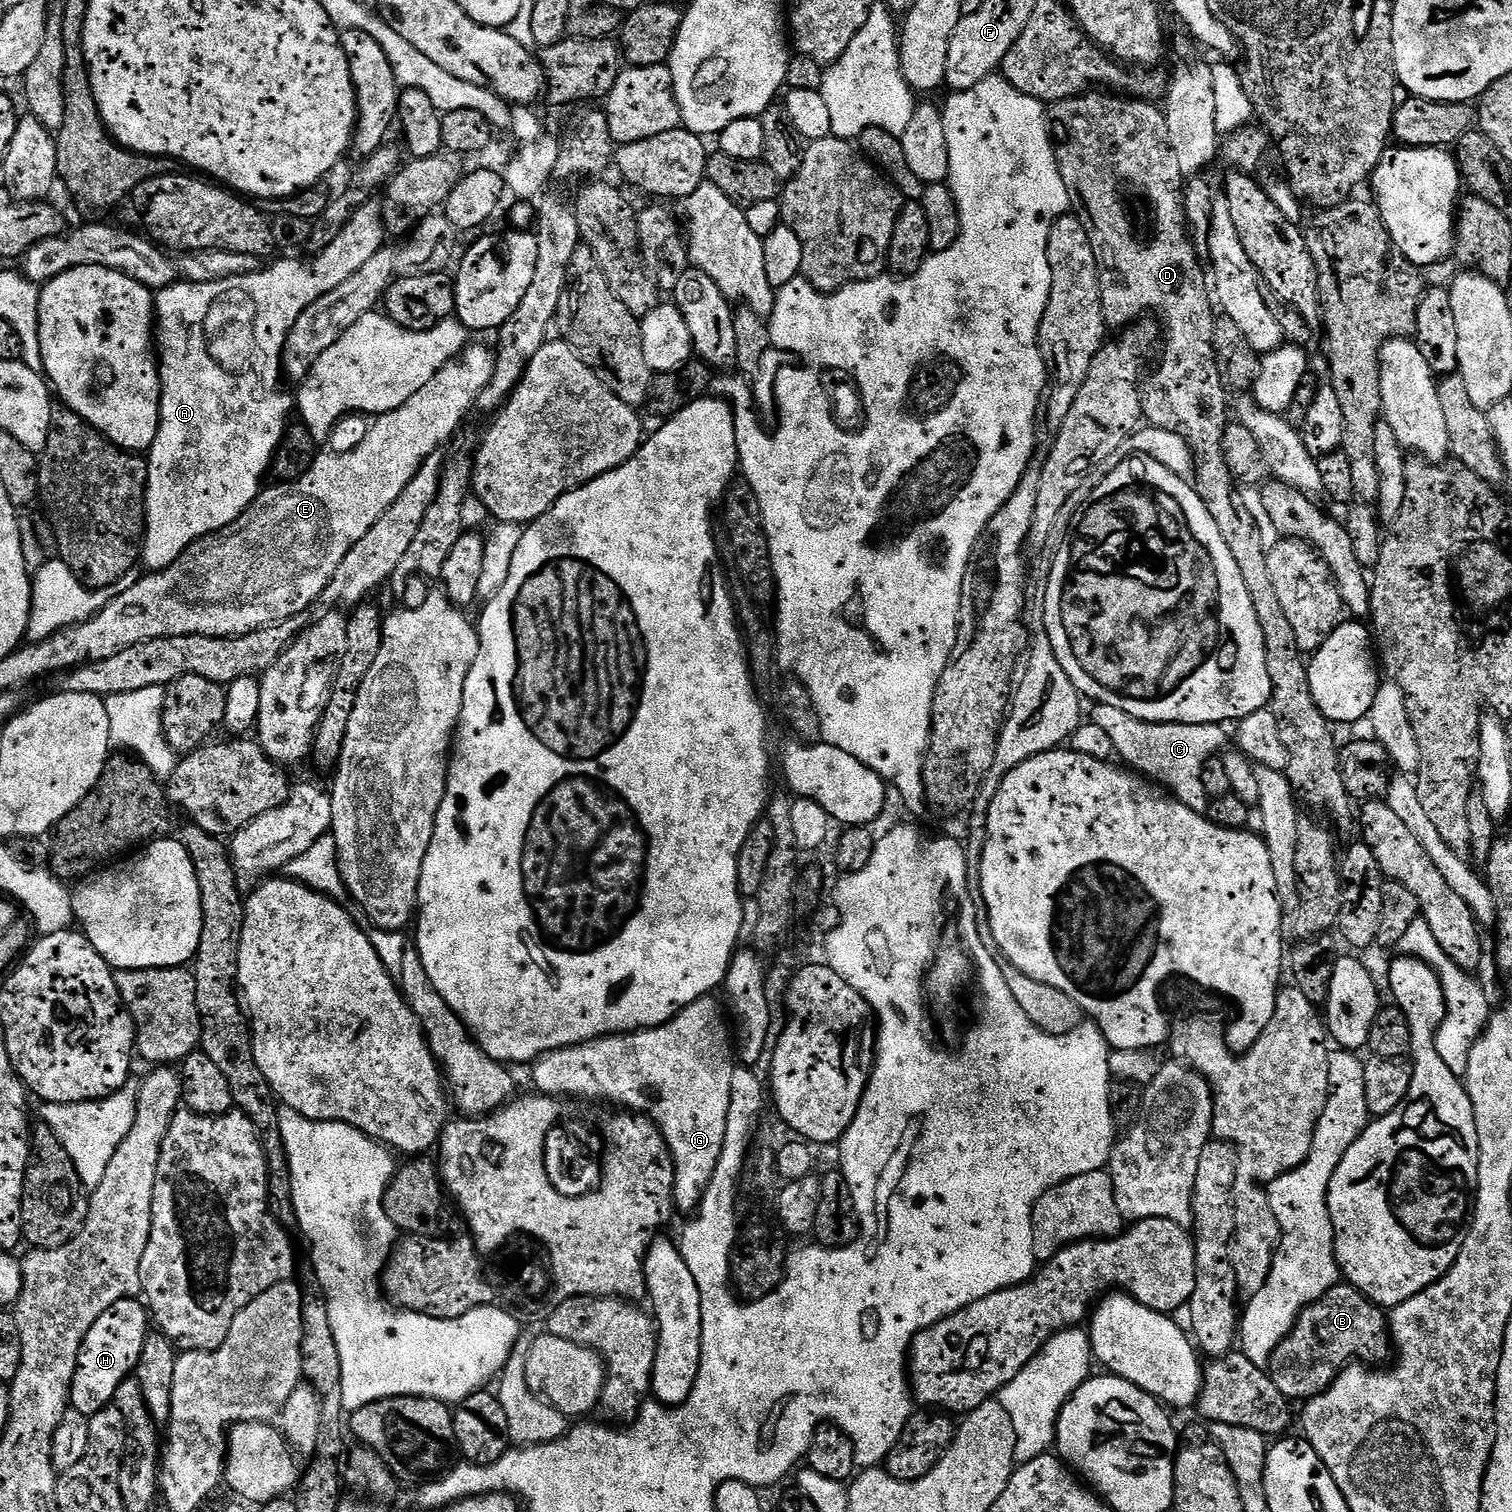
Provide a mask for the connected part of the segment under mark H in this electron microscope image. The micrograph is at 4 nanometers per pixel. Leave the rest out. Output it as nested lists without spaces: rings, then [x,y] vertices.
[[[136,1298],[114,1302],[114,1306],[110,1306],[110,1310],[106,1310],[106,1314],[102,1314],[102,1318],[98,1318],[98,1322],[94,1322],[94,1326],[90,1326],[80,1347],[78,1366],[74,1370],[70,1397],[71,1411],[89,1417],[98,1414],[98,1410],[109,1407],[115,1401],[118,1386],[122,1386],[122,1382],[135,1373],[142,1354],[142,1346],[149,1331],[150,1313],[147,1307]]]

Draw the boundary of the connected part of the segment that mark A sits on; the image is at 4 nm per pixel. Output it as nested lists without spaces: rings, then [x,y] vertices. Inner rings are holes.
[[[369,202],[362,205],[353,217],[350,218],[341,234],[322,254],[311,258],[299,258],[300,260],[280,260],[277,264],[261,267],[260,271],[254,274],[244,274],[238,278],[226,278],[222,282],[210,282],[209,284],[189,284],[187,282],[177,282],[168,288],[161,288],[154,296],[154,344],[158,349],[158,367],[160,370],[160,425],[158,434],[154,438],[152,447],[146,453],[148,462],[148,489],[144,491],[144,546],[142,549],[142,564],[145,569],[152,572],[160,572],[164,568],[169,568],[182,553],[195,540],[200,540],[203,536],[209,536],[211,532],[222,530],[230,526],[237,518],[249,508],[256,497],[262,491],[265,483],[264,475],[269,475],[272,459],[280,446],[280,441],[284,439],[284,433],[289,427],[290,419],[288,415],[293,415],[294,400],[284,393],[284,388],[280,385],[282,381],[281,360],[283,358],[283,348],[286,346],[287,335],[294,328],[298,316],[312,302],[317,302],[324,294],[328,294],[336,287],[357,273],[359,269],[380,248],[385,247],[386,233],[384,231],[384,217],[379,203]]]

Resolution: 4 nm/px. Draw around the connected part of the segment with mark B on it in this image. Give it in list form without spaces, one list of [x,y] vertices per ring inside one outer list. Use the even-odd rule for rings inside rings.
[[[1340,1282],[1301,1315],[1289,1336],[1276,1347],[1270,1375],[1274,1386],[1278,1386],[1278,1390],[1289,1401],[1307,1402],[1322,1394],[1336,1381],[1336,1376],[1350,1358],[1369,1366],[1380,1366],[1393,1352],[1390,1320],[1385,1309],[1366,1298],[1351,1284]]]

